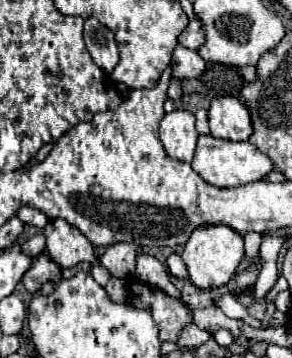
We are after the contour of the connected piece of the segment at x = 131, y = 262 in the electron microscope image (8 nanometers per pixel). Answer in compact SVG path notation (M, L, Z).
M113 244L105 250L99 262L113 274L127 278L135 272L135 244Z

